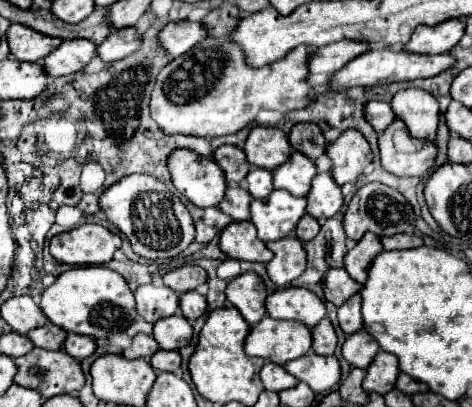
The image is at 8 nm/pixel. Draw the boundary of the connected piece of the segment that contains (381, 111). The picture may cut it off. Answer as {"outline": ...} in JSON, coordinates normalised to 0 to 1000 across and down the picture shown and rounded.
{"outline":[[[786,246],[773,260],[773,290],[807,329],[837,295],[837,280],[833,280],[833,270],[828,270],[828,260],[820,251]]]}

